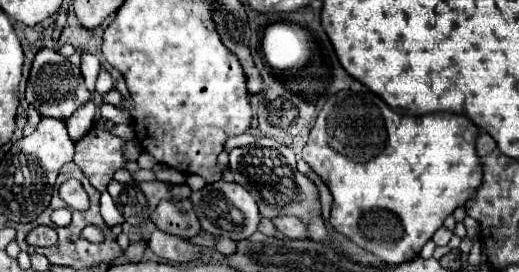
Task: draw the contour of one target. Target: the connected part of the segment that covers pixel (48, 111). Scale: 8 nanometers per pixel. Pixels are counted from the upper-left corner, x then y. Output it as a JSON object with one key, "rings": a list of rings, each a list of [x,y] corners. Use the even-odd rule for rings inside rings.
{"rings":[[[40,49],[34,57],[28,87],[26,87],[26,101],[34,107],[42,117],[52,117],[66,121],[78,107],[86,105],[92,99],[84,85],[84,77],[78,67],[74,67],[66,57],[62,57],[54,49]]]}

